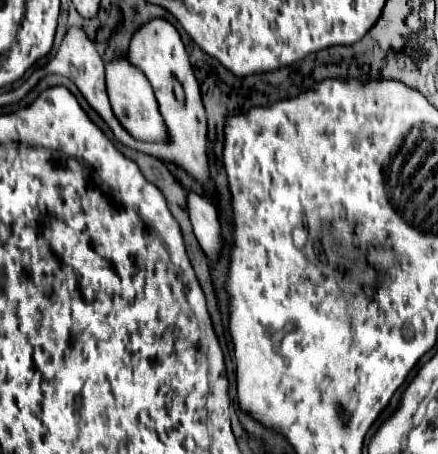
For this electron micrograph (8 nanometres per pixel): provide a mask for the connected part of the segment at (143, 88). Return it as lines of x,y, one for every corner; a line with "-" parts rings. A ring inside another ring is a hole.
126,56
114,58
110,62
104,64
106,68
106,90
108,90
108,98
110,98
110,106
118,118
118,122
136,138
140,140
148,140
148,142
156,142
156,140
164,140
164,120
160,120
160,112
158,112
158,104
154,98
154,92
146,80
146,76
142,74
140,68
132,66

